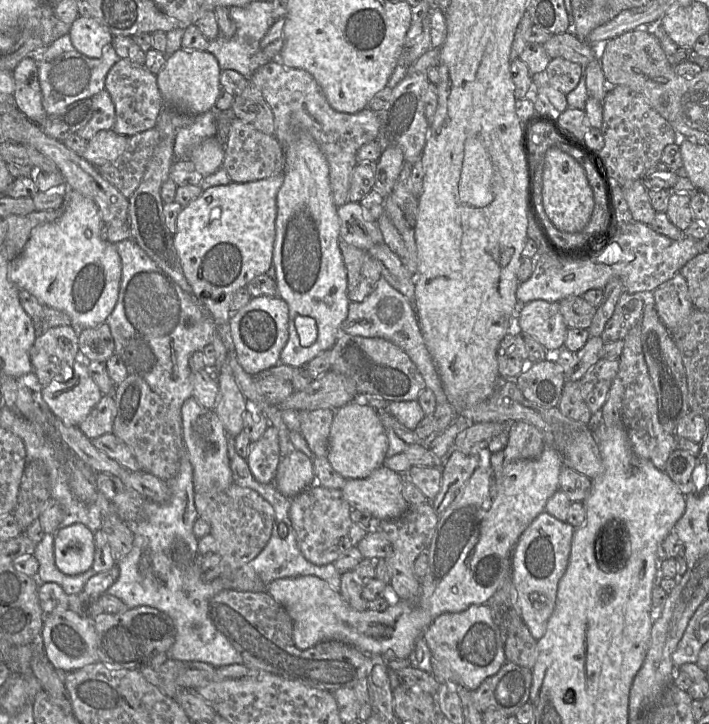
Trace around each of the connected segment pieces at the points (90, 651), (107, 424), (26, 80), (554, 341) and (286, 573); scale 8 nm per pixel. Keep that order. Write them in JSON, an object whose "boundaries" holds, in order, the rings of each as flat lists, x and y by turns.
{"boundaries":[[[54,609,45,615,41,638,46,655,58,673,75,671,99,661,97,635,92,620,70,609]],[[103,395,78,425,78,428,90,440,106,433,112,433,115,414,116,406,113,395]],[[33,57,23,58,12,74,16,106,30,121,35,124,41,123,47,117,47,113,42,105,37,59]],[[533,300,519,305,518,326,522,335,534,338,550,353,564,347,568,326,558,302]],[[275,521,272,529,271,537,265,548,250,562,242,567,242,571,249,579,259,577,267,586,273,580,280,578,293,578,297,576,315,575,325,580,333,590,340,592,341,590,341,573,338,572,334,563,326,565,315,565,309,562,302,554,296,539,296,533,293,527,287,527,288,534,286,538,280,538,278,534,278,523]]]}

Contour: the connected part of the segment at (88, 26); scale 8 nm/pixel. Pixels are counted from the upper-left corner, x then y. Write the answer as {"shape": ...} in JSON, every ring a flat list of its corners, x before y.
{"shape":[[79,15,70,25,73,46,89,58,100,58,103,48,111,44,113,35,97,20]]}

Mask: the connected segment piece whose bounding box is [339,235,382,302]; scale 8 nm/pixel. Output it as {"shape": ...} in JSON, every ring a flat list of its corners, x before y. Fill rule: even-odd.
{"shape":[[340,235,339,248,347,270,348,298,352,302,362,302,381,278,380,266,367,250,348,244]]}

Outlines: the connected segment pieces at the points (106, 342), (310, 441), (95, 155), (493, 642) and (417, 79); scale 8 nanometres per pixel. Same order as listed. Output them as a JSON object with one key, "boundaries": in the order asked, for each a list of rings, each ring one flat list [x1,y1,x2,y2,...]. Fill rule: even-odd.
{"boundaries":[[[106,323,95,328,78,329,78,346,86,359,105,363,115,352,114,340]],[[337,409,300,412,300,433,315,456,327,457,330,428]],[[100,130,87,142,82,157,97,168,117,160,125,151,128,138,111,130]],[[488,604,471,605,462,612,441,614,422,637,432,656,447,662,459,682,470,691,477,690,484,680,495,675,506,663,505,644]],[[430,49,419,57,407,70,405,77,392,89,392,95,385,109,379,114,380,128,377,141,382,149,397,146,403,152,404,162,414,164,420,160,428,136,428,122,425,118,423,94,429,85,427,70,439,65,439,50]]]}

